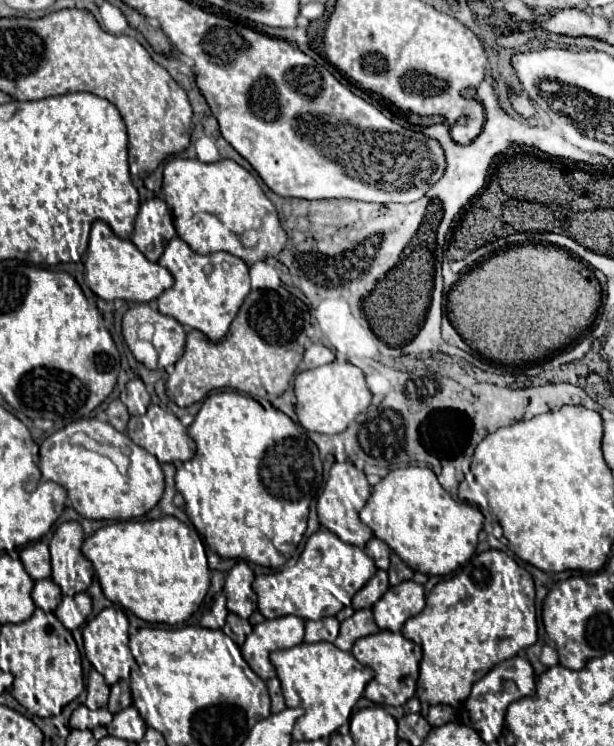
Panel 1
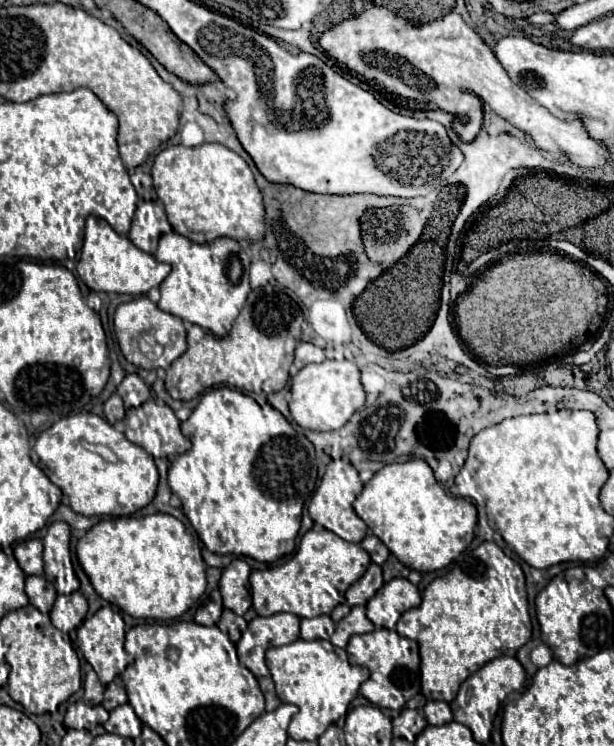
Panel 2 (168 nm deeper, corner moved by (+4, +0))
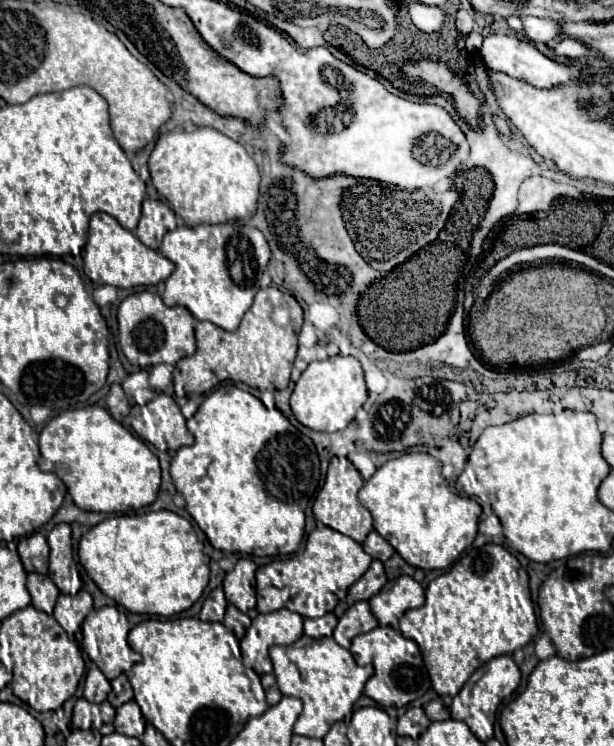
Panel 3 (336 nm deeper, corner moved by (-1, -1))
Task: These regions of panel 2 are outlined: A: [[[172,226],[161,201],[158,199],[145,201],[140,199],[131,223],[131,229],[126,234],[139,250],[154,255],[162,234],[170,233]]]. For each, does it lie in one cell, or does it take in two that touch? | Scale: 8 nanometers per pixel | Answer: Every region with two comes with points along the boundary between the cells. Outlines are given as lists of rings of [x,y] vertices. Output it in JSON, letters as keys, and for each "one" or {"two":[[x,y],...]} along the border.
{"A":"one"}

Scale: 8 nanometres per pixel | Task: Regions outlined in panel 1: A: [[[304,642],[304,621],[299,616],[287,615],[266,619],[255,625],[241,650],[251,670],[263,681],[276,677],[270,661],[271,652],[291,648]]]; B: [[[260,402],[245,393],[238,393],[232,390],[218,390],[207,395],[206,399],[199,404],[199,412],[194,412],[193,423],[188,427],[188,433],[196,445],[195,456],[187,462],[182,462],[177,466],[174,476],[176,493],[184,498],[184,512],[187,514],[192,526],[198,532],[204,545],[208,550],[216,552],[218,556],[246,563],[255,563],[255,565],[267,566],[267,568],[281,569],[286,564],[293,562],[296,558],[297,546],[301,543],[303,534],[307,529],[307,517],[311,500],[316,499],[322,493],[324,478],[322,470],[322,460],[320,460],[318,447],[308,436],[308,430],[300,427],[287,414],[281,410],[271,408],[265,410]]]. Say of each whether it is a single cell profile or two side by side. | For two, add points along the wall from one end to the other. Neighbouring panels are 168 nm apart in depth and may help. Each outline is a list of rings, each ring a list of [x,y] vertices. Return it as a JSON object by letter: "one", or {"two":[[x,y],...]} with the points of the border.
{"A":"one","B":"one"}

